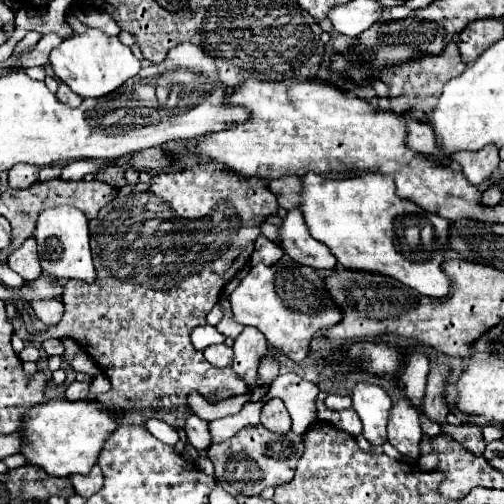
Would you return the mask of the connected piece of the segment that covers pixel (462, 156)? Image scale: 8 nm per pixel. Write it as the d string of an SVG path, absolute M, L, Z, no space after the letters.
M486 145L478 151L456 151L452 159L462 165L464 175L474 185L480 185L500 163L498 149L494 145Z

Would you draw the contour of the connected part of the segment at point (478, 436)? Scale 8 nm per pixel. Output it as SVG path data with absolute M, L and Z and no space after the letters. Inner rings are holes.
M444 423L444 433L454 435L454 439L458 443L462 443L468 451L472 451L474 455L482 455L486 441L482 437L482 427L478 425L448 425Z

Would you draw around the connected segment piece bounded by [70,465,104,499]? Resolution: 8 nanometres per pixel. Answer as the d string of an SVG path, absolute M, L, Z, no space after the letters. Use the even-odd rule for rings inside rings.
M96 465L96 467L90 471L90 475L74 475L74 477L70 477L70 481L72 481L72 485L74 485L76 493L88 499L90 495L94 495L96 491L100 491L100 489L102 489L104 477L102 477L100 467Z

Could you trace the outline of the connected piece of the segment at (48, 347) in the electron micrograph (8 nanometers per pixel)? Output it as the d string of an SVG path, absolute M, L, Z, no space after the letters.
M48 339L41 344L41 347L48 356L60 356L64 353L64 346L59 339Z

